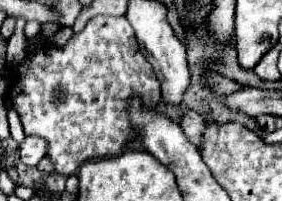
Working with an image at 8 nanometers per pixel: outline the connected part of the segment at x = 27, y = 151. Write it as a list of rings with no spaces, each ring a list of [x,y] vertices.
[[[26,136],[20,144],[20,160],[26,166],[38,166],[38,162],[46,156],[46,140],[38,136]]]

